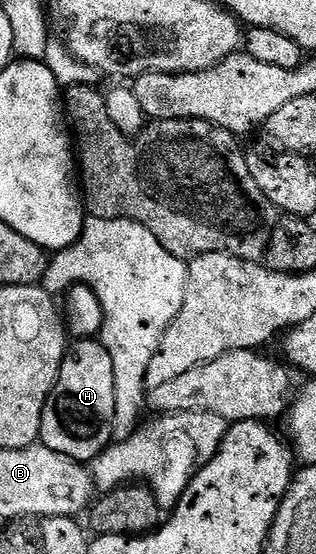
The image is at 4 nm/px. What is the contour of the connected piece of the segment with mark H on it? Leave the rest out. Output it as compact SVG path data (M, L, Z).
M99 339L77 340L64 355L54 390L42 410L39 443L77 462L90 462L113 443L114 362Z

